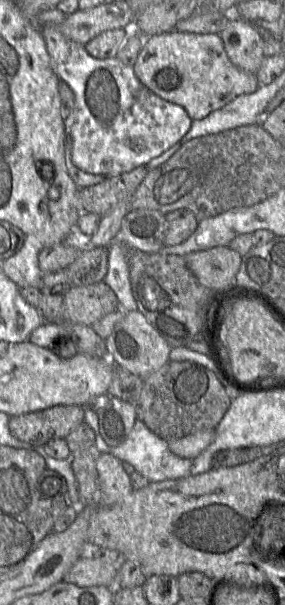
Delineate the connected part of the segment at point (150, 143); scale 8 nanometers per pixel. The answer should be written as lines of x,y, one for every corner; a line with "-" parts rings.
43,25
41,26
41,34
45,40
46,49
50,56
51,64
55,73
61,80
65,81
69,85
75,95
75,106
73,113
66,120
66,133
72,141
71,159
77,168
87,173
99,174
105,177
117,176
124,172
129,172
138,166
146,166
151,159
160,156
183,138
183,136
190,129
192,119
182,106
166,101
147,89
136,77
133,66
123,64
116,57
107,59
97,59
92,57
87,53
83,45
66,38
58,30
57,26
58,25

